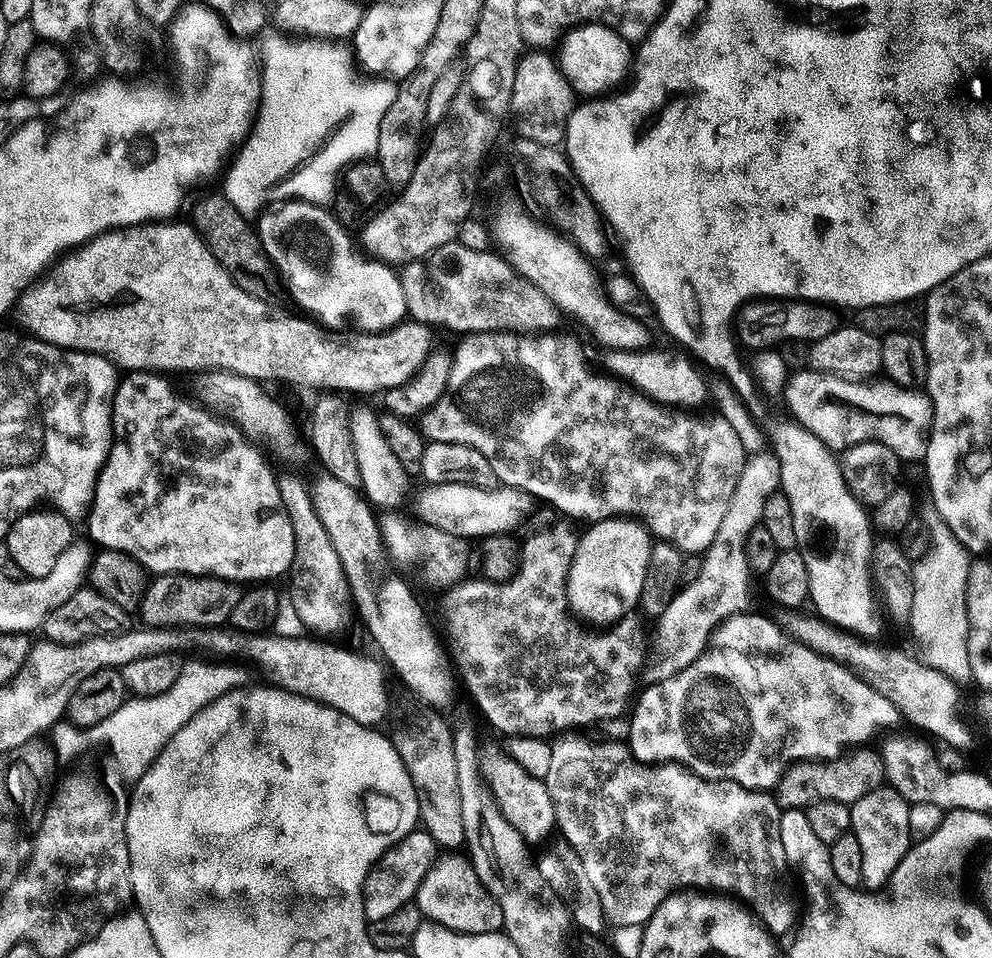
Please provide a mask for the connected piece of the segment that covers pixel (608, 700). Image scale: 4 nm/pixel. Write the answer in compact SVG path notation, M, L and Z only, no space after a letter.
M571 523L568 524L556 524L553 528L544 528L541 532L534 533L525 544L522 544L520 566L505 584L495 584L492 580L483 578L477 578L477 580L465 578L460 583L453 584L443 593L444 601L440 604L441 610L444 611L445 633L443 632L443 635L446 637L446 648L450 653L451 663L454 665L463 687L464 684L468 687L473 702L480 707L481 714L488 719L489 726L497 728L500 732L505 732L505 737L508 738L514 736L548 738L551 737L551 732L560 732L563 728L576 728L579 724L596 724L600 719L604 720L606 708L615 707L617 704L623 704L628 708L630 704L629 695L632 692L632 682L636 678L636 667L639 666L640 658L644 652L644 628L640 625L641 617L639 615L636 617L636 614L623 616L607 630L597 631L600 632L597 636L592 633L595 631L585 630L570 617L568 596L564 593L564 583L568 577L568 562L572 559L576 549L578 532L577 529L571 528L571 526L573 527Z

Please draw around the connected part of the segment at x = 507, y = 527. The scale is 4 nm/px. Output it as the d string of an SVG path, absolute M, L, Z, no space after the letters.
M428 484L428 513L422 516L424 523L438 526L440 530L446 530L455 536L465 538L483 538L485 536L499 536L511 533L511 528L516 528L532 512L534 498L529 492L523 492L517 488L507 486L493 486L490 488L479 488L469 484Z

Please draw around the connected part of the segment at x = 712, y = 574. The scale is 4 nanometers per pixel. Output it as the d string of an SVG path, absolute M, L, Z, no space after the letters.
M765 450L761 456L749 455L745 459L738 486L734 486L734 494L730 494L730 506L726 506L726 514L718 526L718 534L714 534L714 542L710 542L708 549L702 553L700 573L691 577L673 595L672 601L664 607L655 621L656 648L662 655L676 656L684 648L685 661L696 659L707 647L713 629L721 620L737 612L749 611L750 573L744 554L746 534L760 524L762 506L779 486L780 463L771 451Z

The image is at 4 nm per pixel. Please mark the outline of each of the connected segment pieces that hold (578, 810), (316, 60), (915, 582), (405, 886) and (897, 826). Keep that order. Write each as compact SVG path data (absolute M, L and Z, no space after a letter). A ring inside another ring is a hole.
M627 743L604 744L601 748L592 748L589 752L576 752L569 760L554 762L550 770L542 777L548 788L550 798L554 802L556 811L556 828L559 835L566 843L576 851L576 856L582 860L582 867L586 872L588 885L601 900L601 910L604 912L604 920L609 925L621 928L622 926L634 926L647 924L649 918L658 910L658 906L673 892L677 890L711 890L716 894L731 894L741 901L747 902L751 911L762 921L765 928L773 937L787 937L793 931L798 920L798 908L792 905L792 896L784 885L784 872L789 871L786 850L782 850L782 838L780 837L781 807L767 791L758 788L747 788L733 780L707 780L696 772L682 764L675 762L659 762L656 764L644 764L636 759Z
M272 36L265 42L264 52L262 48L260 106L256 110L256 120L252 124L252 131L248 133L248 137L244 139L244 143L240 145L238 151L231 157L230 163L227 165L226 171L222 176L222 181L224 180L222 195L227 198L243 216L249 218L255 217L257 214L265 211L269 206L276 206L281 202L290 200L304 200L307 204L318 204L321 206L331 205L336 194L338 181L341 179L344 169L350 164L364 162L369 158L375 157L376 147L378 146L378 134L382 126L382 118L386 114L386 110L390 110L390 106L396 97L397 85L393 83L391 79L365 78L363 75L360 75L361 77L356 76L358 68L354 63L354 52L349 45L348 48L344 45L347 43L333 42L328 38L294 39L298 40L287 40L284 36Z
M931 506L919 509L919 519L926 533L926 547L919 559L911 565L912 609L907 623L912 624L912 640L916 643L915 655L926 666L946 674L953 684L963 686L972 680L968 654L968 611L966 610L966 586L970 553L954 538L950 526Z
M417 830L402 838L393 848L387 848L380 855L378 862L368 872L364 883L364 916L369 922L378 918L387 918L402 906L413 903L422 878L438 855L438 843L431 831Z
M881 786L862 794L852 805L851 832L862 846L861 885L868 890L879 890L888 883L898 862L907 854L914 841L910 834L910 805L891 786Z

